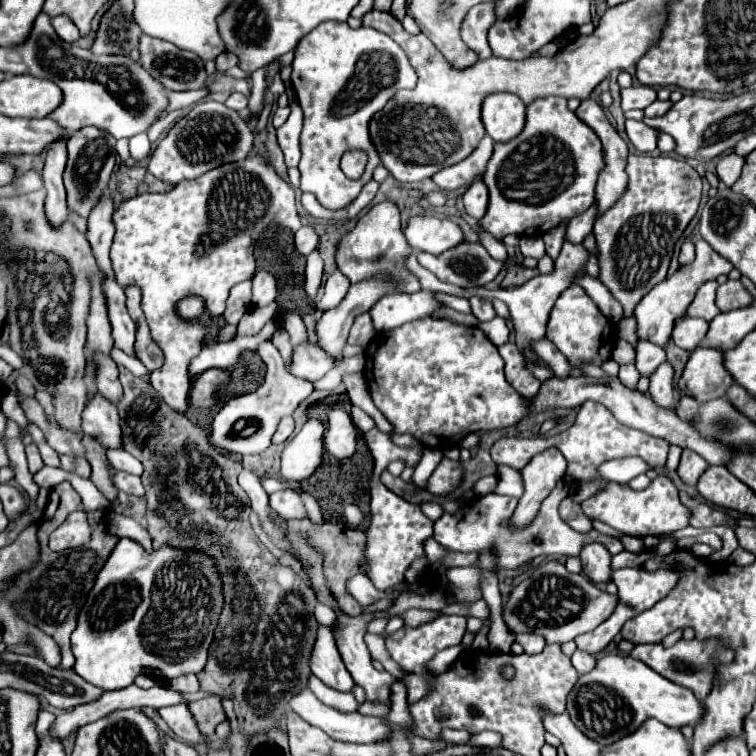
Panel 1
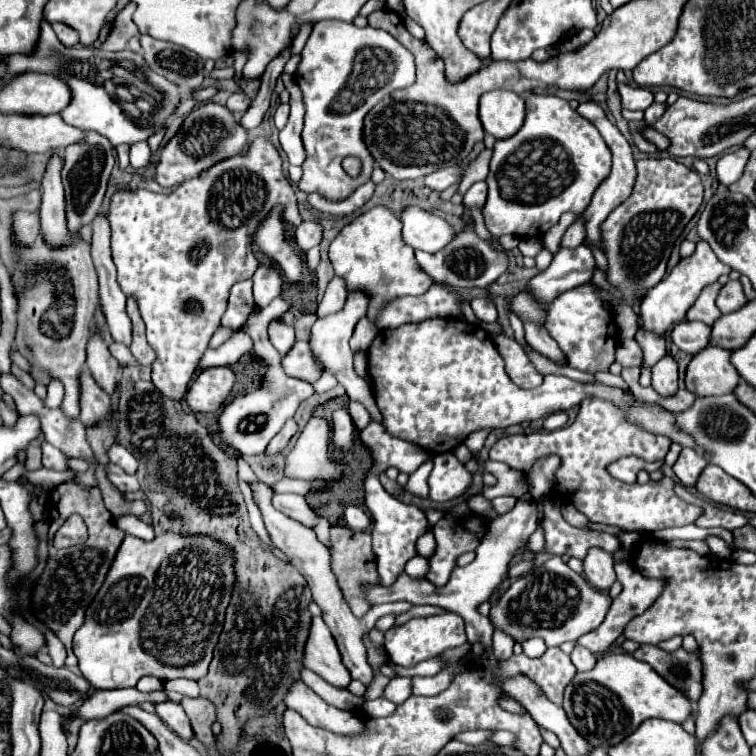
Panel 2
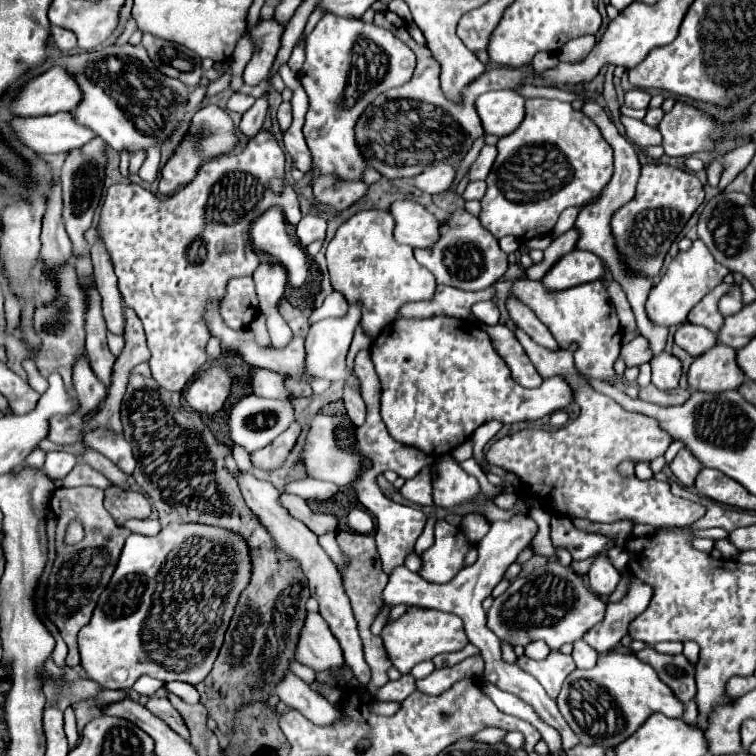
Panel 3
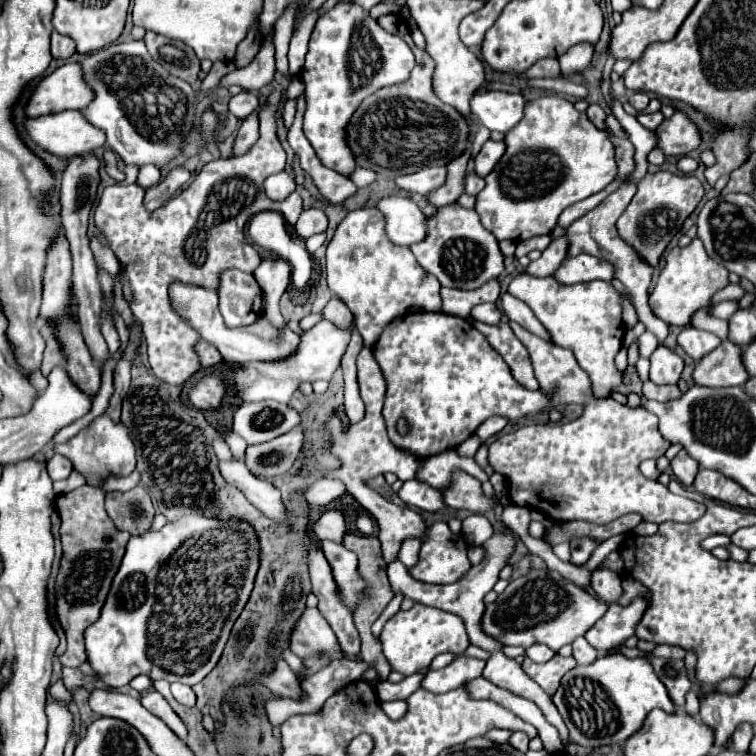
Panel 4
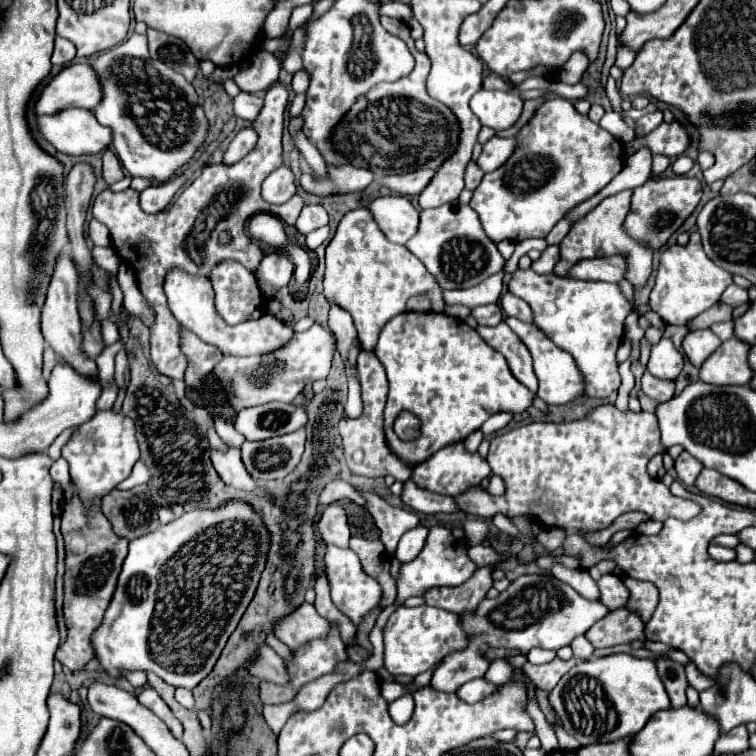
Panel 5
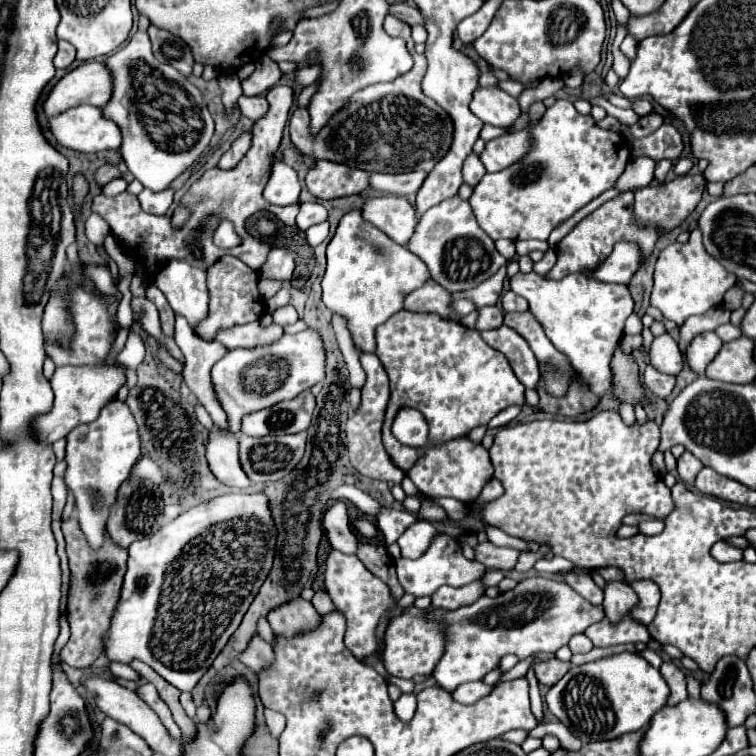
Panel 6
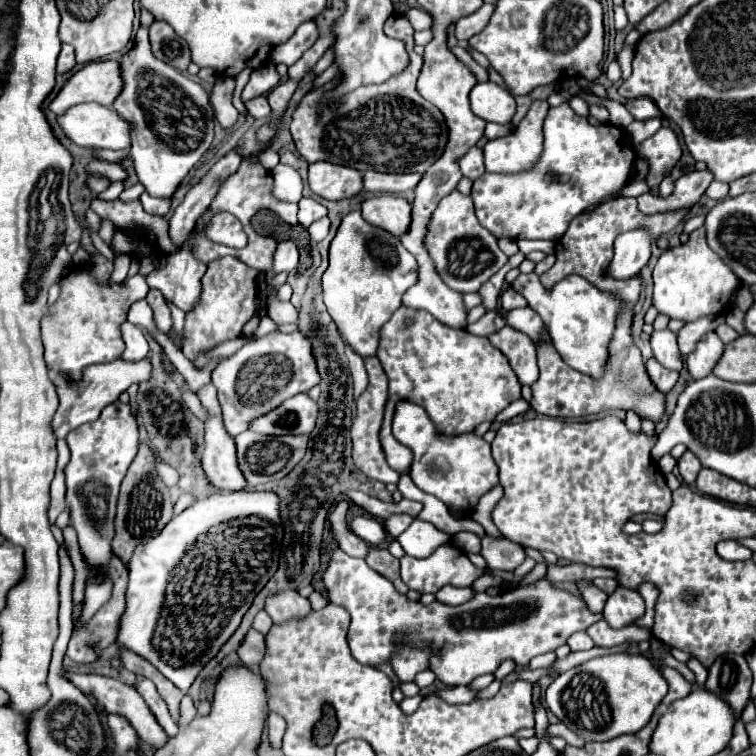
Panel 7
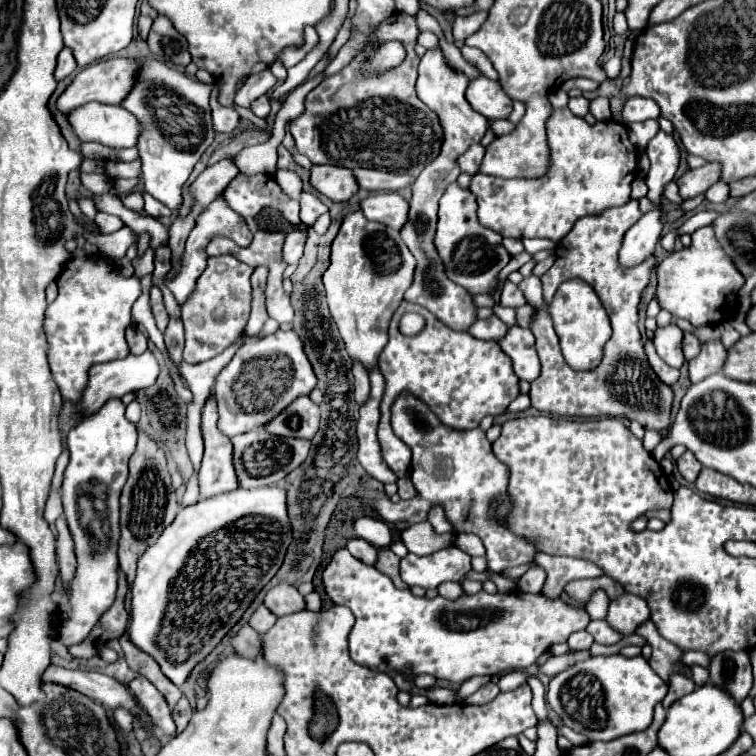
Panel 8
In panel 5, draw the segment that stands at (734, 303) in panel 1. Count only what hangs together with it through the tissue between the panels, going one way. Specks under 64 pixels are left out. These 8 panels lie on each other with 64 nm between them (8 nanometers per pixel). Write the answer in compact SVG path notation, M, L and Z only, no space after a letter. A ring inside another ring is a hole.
M718 302L718 304L714 304L710 310L702 312L702 314L696 316L692 322L688 322L688 328L690 328L690 330L696 330L696 328L708 328L708 326L714 324L714 322L726 322L726 320L732 320L732 310L734 310L732 306Z

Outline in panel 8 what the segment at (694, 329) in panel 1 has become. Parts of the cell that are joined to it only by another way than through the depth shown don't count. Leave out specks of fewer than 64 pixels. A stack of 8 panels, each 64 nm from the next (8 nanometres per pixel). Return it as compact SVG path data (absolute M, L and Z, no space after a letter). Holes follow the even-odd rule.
M708 340L702 344L700 354L688 362L690 366L690 380L700 382L710 374L720 372L722 364L726 360L726 348L720 340Z

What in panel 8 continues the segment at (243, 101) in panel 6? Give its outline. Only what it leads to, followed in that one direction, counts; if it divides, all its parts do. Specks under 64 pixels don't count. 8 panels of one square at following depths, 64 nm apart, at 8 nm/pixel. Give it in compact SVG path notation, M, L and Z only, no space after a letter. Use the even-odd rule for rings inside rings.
M260 96L258 100L254 100L252 106L250 106L250 110L252 110L258 118L266 118L266 116L270 114L270 100L268 100L268 96Z

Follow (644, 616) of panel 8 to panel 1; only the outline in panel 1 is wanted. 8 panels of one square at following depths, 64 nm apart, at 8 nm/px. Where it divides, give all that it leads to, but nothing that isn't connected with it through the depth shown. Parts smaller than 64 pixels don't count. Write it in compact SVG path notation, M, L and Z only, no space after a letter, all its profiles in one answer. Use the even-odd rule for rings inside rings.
M590 542L588 546L582 546L582 568L584 574L596 582L596 584L606 584L610 582L612 570L610 570L610 552L600 544L600 542Z

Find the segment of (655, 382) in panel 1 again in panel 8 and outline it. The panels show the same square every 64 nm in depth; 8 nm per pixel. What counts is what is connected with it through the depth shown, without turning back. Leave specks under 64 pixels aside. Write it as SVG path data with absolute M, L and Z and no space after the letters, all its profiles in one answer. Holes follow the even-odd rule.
M668 324L666 328L656 328L654 332L654 348L658 356L672 368L680 368L684 362L682 354L682 330L674 324Z

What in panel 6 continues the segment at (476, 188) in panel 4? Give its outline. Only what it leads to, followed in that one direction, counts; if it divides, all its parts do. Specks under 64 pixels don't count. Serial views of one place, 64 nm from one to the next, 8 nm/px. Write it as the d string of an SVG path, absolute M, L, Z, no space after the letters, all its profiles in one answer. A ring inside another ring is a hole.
M474 152L466 158L462 174L464 174L464 182L466 182L468 186L472 186L472 188L474 188L474 186L480 182L480 178L486 174L486 170L484 170L480 158L478 158Z

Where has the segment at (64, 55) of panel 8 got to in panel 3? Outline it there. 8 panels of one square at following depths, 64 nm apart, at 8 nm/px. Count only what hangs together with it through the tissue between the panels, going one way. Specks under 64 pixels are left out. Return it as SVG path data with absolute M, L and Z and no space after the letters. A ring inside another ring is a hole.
M52 26L52 34L54 34L54 42L62 52L70 52L72 48L76 48L76 38L74 34L70 34L70 30L62 30L60 26Z

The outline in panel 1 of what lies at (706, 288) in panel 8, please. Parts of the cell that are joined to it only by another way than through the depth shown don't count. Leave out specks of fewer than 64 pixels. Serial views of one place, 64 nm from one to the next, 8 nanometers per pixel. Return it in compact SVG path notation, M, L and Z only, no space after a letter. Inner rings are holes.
M698 240L696 242L696 260L688 266L682 266L676 274L672 274L670 278L666 278L664 282L660 282L658 286L654 286L636 306L634 310L634 318L636 318L636 336L640 340L648 340L654 342L656 346L666 346L672 334L672 326L678 318L682 318L686 314L688 304L694 300L694 294L698 290L698 286L706 280L716 280L720 274L728 274L732 270L732 264L726 262L726 258L722 258L716 250L710 248L708 242Z

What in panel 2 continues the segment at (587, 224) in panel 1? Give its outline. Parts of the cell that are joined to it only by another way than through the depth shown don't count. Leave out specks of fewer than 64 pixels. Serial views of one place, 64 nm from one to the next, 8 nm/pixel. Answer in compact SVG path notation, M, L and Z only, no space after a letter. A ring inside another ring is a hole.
M576 218L576 222L566 230L564 238L562 238L562 246L568 248L576 248L586 240L586 228L584 228L584 218Z

